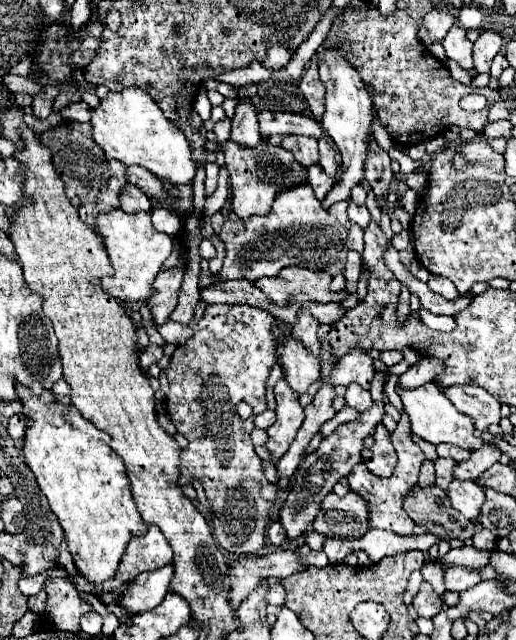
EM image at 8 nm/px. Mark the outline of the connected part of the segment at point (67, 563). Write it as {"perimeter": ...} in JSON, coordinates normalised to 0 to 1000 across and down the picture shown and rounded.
{"perimeter":[[[122,842],[122,847],[118,848],[118,853],[114,856],[112,878],[122,883],[134,898],[147,900],[151,892],[138,869],[138,864],[132,859],[132,850],[126,842]]]}

